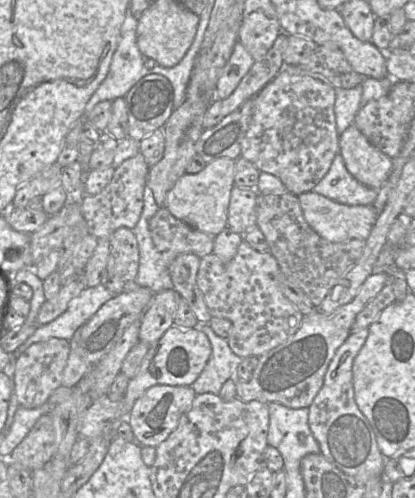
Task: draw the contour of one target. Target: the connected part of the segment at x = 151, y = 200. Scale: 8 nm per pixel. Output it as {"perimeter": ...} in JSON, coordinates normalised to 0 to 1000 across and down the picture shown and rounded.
{"perimeter":[[[352,371],[337,440],[318,460],[333,486],[335,538],[325,568],[371,588],[419,580],[405,536],[390,524],[359,462],[361,440],[386,420],[366,382]]]}

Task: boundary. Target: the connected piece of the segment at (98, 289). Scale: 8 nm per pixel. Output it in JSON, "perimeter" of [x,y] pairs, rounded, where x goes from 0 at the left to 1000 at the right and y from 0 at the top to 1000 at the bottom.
{"perimeter":[[[248,570],[207,578],[176,598],[159,624],[116,651],[92,655],[82,669],[31,709],[19,709],[27,723],[39,723],[72,693],[123,679],[169,685],[195,659],[258,604],[277,594]]]}

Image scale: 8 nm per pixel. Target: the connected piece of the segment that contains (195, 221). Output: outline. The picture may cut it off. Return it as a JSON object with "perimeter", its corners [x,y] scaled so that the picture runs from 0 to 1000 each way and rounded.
{"perimeter":[[[525,317],[472,349],[443,349],[405,386],[398,418],[431,442],[508,474],[549,454],[549,416],[564,376],[566,321]]]}

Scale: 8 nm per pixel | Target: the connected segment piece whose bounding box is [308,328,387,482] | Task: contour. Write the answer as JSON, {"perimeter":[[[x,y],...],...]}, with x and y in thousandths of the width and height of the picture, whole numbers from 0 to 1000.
{"perimeter":[[[887,659],[848,665],[812,701],[783,749],[778,773],[742,819],[745,859],[769,894],[771,912],[824,950],[865,968],[918,956],[933,922],[918,912],[899,859],[853,799],[851,725],[880,691],[887,669]]]}

